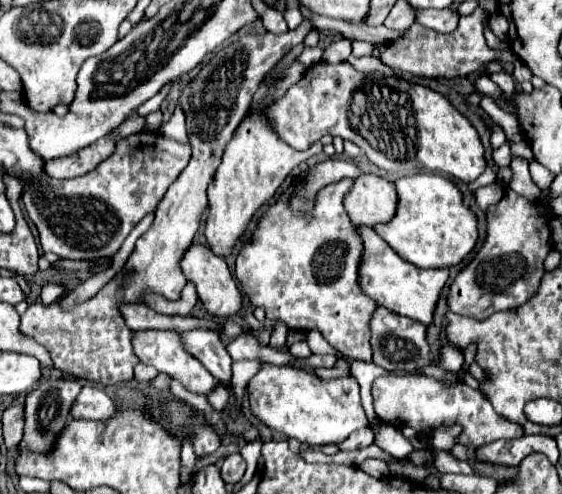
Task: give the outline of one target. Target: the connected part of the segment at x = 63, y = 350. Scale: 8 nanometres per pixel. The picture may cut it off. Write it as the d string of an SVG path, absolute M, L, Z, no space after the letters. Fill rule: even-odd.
M303 21L295 31L283 35L263 33L263 35L243 35L237 43L219 49L199 73L181 89L181 109L187 117L187 135L193 145L193 157L183 169L181 177L169 187L161 199L155 221L145 235L137 239L135 251L123 269L87 303L77 305L71 311L63 311L59 303L43 307L41 303L29 305L25 315L21 315L19 331L39 345L43 345L57 369L79 381L103 383L103 385L123 385L133 381L133 367L139 363L131 349L133 331L125 325L119 305L121 303L143 303L141 295L145 289L161 293L171 301L181 297L185 287L185 275L181 273L177 261L181 261L181 251L185 251L193 235L197 233L201 219L207 211L207 187L213 179L225 145L233 137L233 131L243 121L249 111L251 99L259 89L265 75L289 53L295 45L303 43L305 35L311 31L311 23Z

